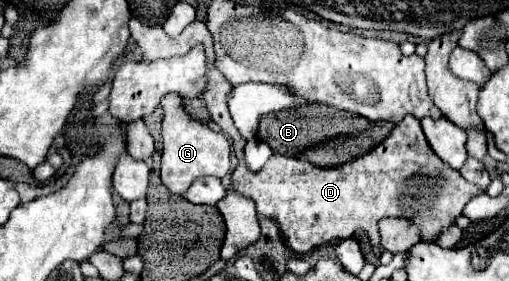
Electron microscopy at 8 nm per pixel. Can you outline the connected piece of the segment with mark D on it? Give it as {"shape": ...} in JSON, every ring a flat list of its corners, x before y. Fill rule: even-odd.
{"shape":[[131,18,131,36,147,60,181,56,187,54,193,46,205,46,211,68,205,94,199,96,199,100,205,102,207,110,211,112,211,120,233,140,239,164,231,174,229,190,251,198,257,204,257,214,277,220,285,246,295,254,309,254,317,246,333,240,353,238,357,232,365,232,371,246,377,248,377,222,385,216,407,216,407,220,419,228,421,242,435,242,437,236,455,224,455,220,463,214,463,206,471,198,479,196,479,192,483,192,477,184,467,182,459,170,443,164,443,160,431,152,431,146,427,144,427,138,423,136,421,124,415,116,405,116,375,150,343,166,317,168,299,158,273,156,265,168,251,172,247,170,244,160,246,140,235,128,227,108,233,86,223,80,217,68,213,68,215,46,205,22,195,20,177,38,169,38,161,26,145,26,137,18]]}

